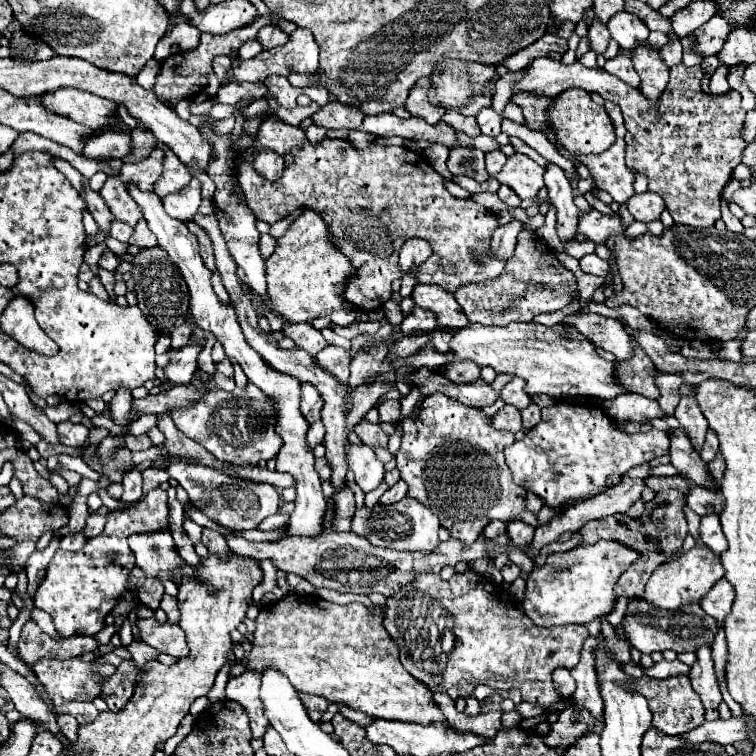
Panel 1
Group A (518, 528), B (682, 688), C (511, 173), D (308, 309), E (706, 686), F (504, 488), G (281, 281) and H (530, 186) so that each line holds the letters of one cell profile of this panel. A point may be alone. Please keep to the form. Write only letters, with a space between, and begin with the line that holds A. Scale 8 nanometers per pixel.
A
B
C H
D G
E
F

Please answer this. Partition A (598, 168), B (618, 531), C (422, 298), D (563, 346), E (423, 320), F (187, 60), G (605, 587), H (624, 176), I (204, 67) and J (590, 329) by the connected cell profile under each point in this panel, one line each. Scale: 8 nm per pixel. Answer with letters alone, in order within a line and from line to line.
A H
B
C
D
E
F I
G
J

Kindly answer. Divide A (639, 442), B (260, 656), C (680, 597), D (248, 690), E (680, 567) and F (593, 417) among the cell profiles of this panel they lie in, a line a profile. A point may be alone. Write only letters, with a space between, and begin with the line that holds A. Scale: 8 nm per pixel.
A F
B
C E
D

